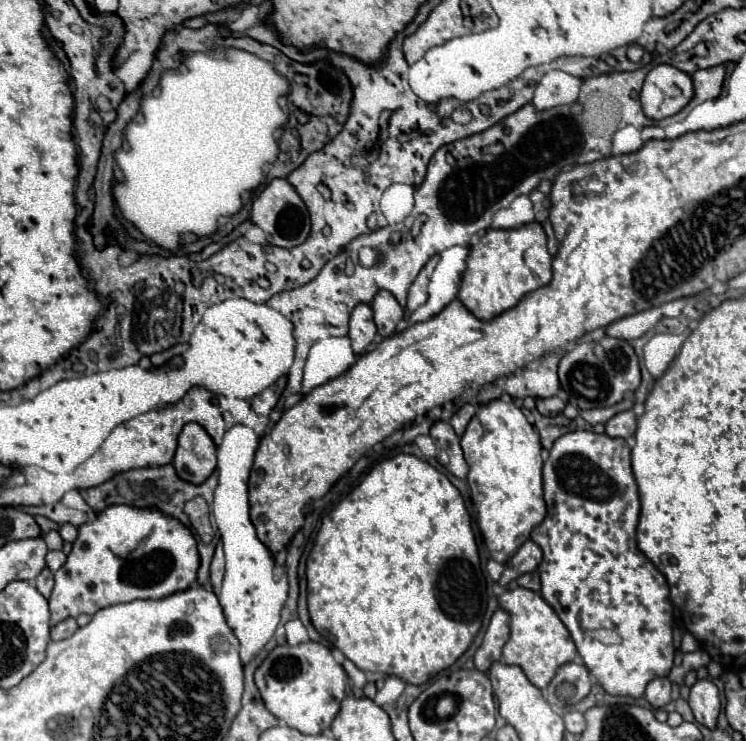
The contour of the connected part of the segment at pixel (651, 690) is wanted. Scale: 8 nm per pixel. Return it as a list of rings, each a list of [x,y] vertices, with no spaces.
[[[667,677],[651,679],[651,683],[645,689],[645,699],[655,707],[661,709],[671,701],[671,681]]]

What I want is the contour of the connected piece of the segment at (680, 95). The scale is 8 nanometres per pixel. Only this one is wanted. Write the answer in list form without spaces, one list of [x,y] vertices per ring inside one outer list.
[[[673,65],[653,67],[639,93],[643,113],[649,119],[665,119],[679,113],[693,97],[691,77]]]

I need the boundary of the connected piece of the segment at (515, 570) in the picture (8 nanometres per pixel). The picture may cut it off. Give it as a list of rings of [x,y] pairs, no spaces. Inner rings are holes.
[[[525,541],[523,547],[519,547],[519,551],[505,563],[505,571],[499,579],[499,585],[509,585],[515,577],[523,575],[523,573],[529,573],[533,571],[543,559],[543,553],[541,549],[533,543],[533,541]]]

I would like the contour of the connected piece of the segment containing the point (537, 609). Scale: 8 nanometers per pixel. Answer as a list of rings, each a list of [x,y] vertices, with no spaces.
[[[525,587],[505,591],[499,597],[499,605],[511,615],[511,637],[503,647],[503,661],[509,665],[519,665],[535,687],[547,687],[557,669],[577,657],[577,647],[567,627],[539,593]]]

